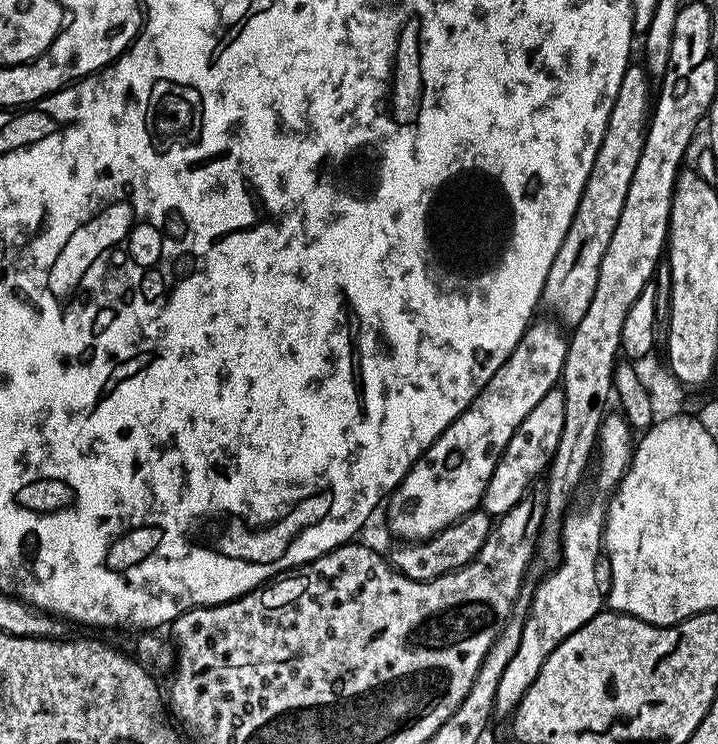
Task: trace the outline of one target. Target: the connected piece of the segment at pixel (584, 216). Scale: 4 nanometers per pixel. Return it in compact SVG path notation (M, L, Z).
M640 66L629 67L628 73L622 78L622 86L618 86L618 98L610 114L608 129L602 138L602 146L584 187L580 205L554 258L554 266L550 266L542 304L543 307L553 308L557 312L555 315L565 325L575 326L580 323L591 299L594 298L599 267L602 266L602 258L610 244L611 235L618 226L619 216L626 204L627 190L642 154L644 137L649 130L650 113L654 105L654 84L652 88L651 83L653 81L648 72Z

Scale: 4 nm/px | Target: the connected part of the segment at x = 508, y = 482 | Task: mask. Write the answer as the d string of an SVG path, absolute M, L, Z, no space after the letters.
M554 390L526 414L522 426L510 438L504 451L504 457L498 462L494 474L484 491L483 511L493 518L505 516L514 505L533 487L536 475L548 468L552 456L558 450L558 442L562 435L563 418L566 413L564 393Z

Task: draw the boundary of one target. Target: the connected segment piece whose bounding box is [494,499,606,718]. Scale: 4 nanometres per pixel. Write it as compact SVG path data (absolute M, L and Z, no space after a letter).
M602 499L592 500L581 508L573 507L565 516L560 563L545 575L548 577L540 585L535 585L518 650L514 650L514 658L510 658L506 670L502 670L494 709L497 717L511 717L534 678L538 678L538 670L542 670L546 658L550 658L553 650L570 638L574 630L586 626L590 618L602 611L602 584L600 588L596 567L602 564L605 515L606 504Z

